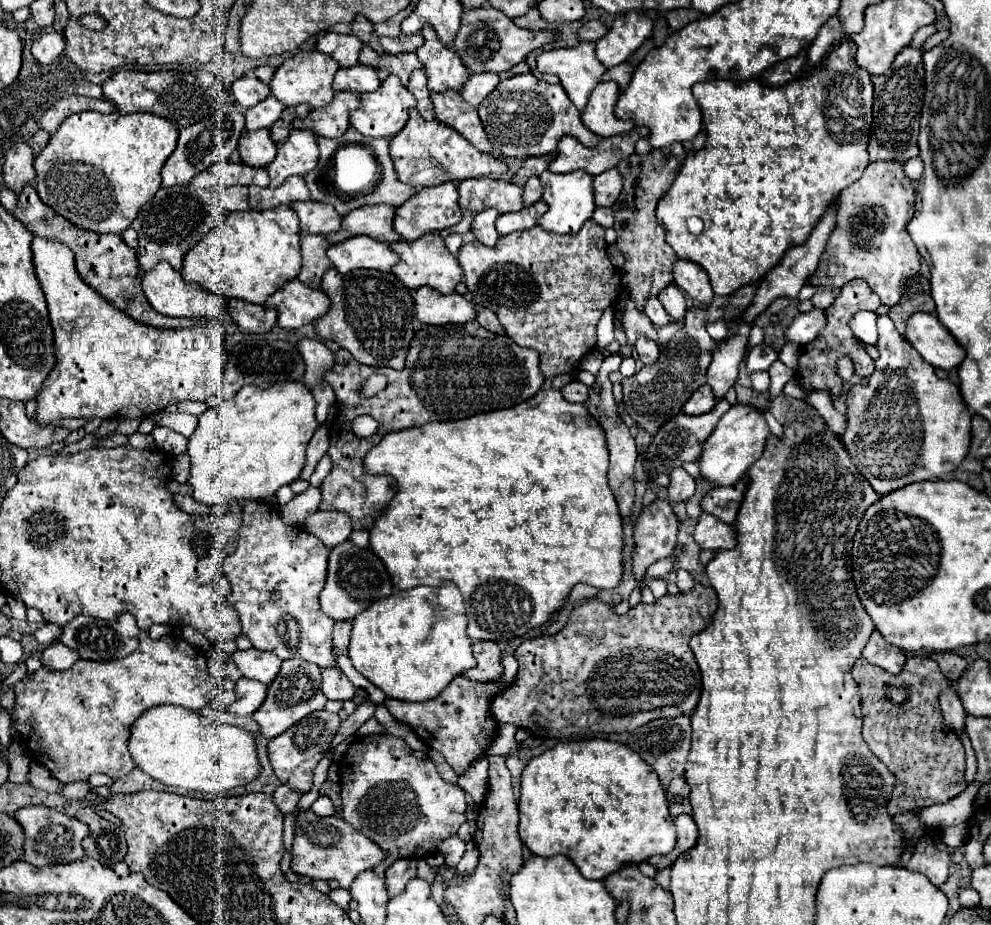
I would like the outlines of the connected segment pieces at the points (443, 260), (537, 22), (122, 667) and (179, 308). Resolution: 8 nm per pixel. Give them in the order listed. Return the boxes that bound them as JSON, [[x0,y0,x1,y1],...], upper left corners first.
[[389,232,463,294],[513,8,545,30],[15,632,223,782],[143,262,223,318]]

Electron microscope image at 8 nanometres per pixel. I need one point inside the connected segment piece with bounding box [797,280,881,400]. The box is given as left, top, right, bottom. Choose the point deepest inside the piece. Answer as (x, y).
(817, 370)

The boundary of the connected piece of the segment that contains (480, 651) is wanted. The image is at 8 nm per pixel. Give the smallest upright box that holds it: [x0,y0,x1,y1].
[463,642,503,682]

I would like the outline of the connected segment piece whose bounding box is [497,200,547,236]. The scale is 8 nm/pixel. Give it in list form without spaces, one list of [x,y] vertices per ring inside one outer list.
[[[541,200],[519,212],[501,214],[497,218],[497,232],[503,236],[503,234],[517,232],[517,230],[529,230],[529,228],[537,226],[537,220],[539,220],[539,216],[543,216],[543,212],[547,212],[547,204]]]

